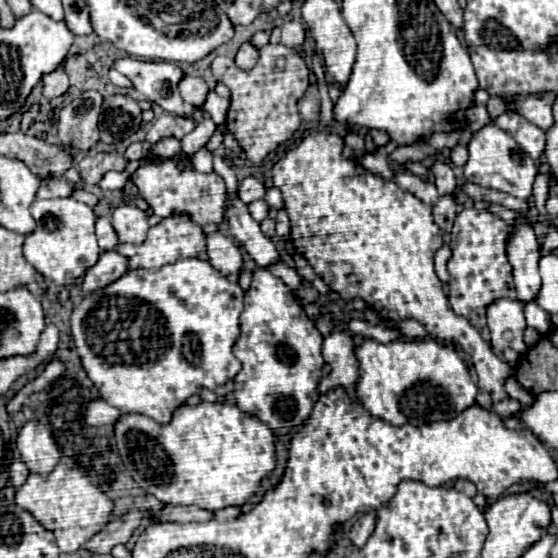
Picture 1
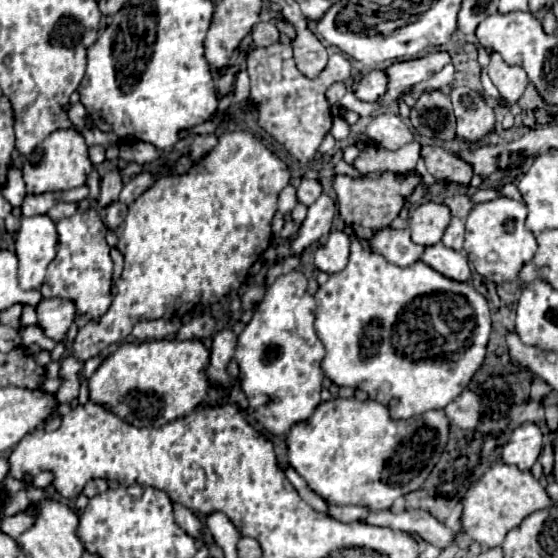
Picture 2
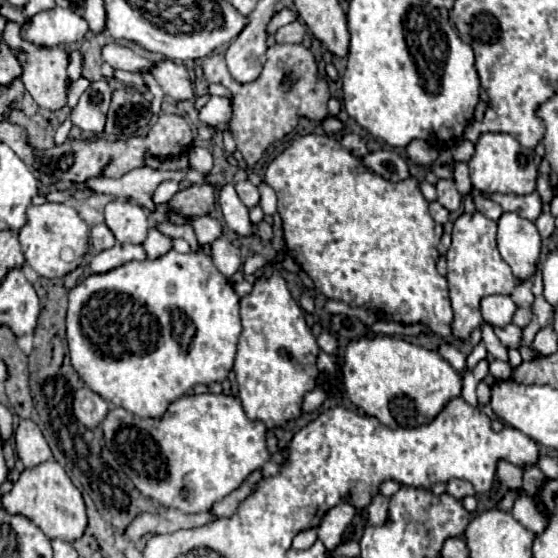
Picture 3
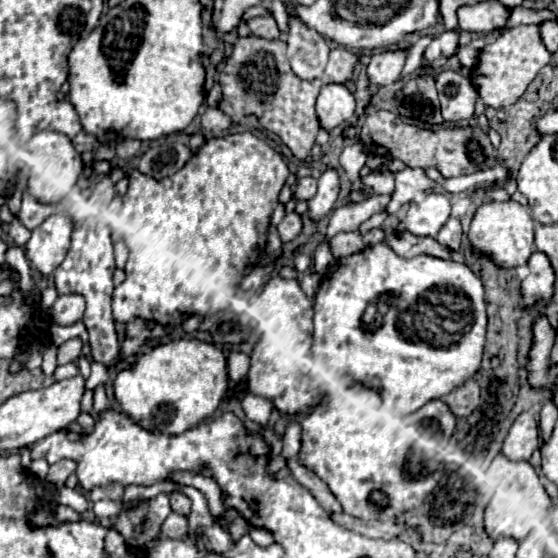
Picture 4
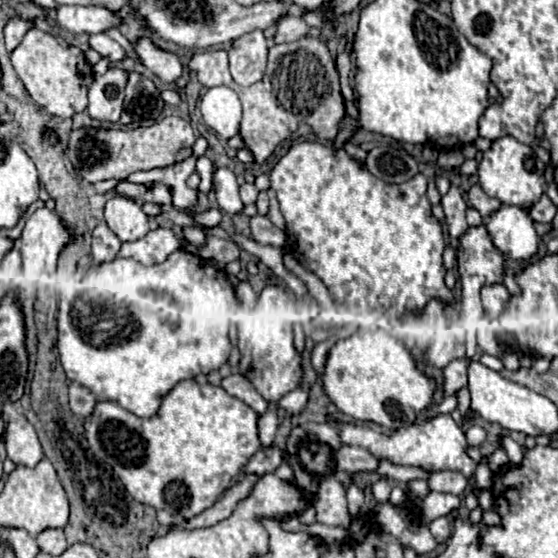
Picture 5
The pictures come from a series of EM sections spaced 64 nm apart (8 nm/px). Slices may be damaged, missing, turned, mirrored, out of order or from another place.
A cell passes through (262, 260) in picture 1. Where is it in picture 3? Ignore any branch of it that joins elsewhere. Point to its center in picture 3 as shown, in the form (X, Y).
(236, 216)

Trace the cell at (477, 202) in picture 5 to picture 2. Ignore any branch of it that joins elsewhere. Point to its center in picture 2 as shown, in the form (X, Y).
(66, 210)

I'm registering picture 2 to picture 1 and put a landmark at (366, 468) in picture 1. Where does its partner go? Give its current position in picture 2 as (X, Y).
(191, 468)

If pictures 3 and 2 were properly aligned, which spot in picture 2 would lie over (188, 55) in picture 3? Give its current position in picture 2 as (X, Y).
(369, 55)

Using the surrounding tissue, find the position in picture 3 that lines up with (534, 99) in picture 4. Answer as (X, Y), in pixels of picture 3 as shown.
(17, 104)

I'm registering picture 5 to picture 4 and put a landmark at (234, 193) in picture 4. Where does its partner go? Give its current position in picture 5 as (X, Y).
(323, 199)

